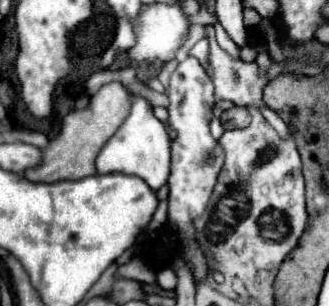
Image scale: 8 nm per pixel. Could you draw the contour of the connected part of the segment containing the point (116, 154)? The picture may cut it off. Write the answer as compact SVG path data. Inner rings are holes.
M129 91L131 109L119 131L105 143L97 157L97 171L99 173L125 173L125 175L137 175L141 177L151 189L159 189L167 183L169 177L169 135L165 131L165 125L153 115L153 107L147 99L135 95Z

